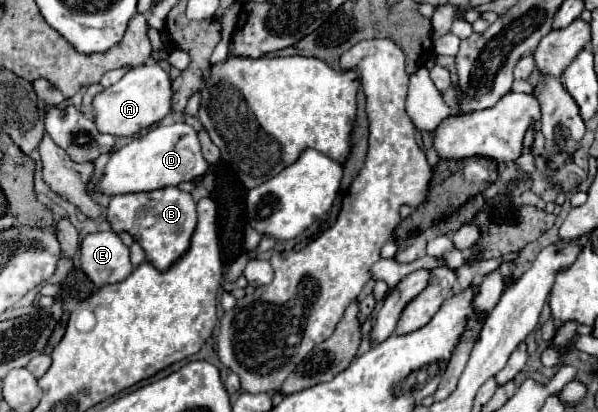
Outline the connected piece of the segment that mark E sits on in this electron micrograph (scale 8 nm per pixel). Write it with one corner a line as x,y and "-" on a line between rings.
93,232
85,236
81,242
81,268
97,287
121,282
133,272
129,248
115,232

